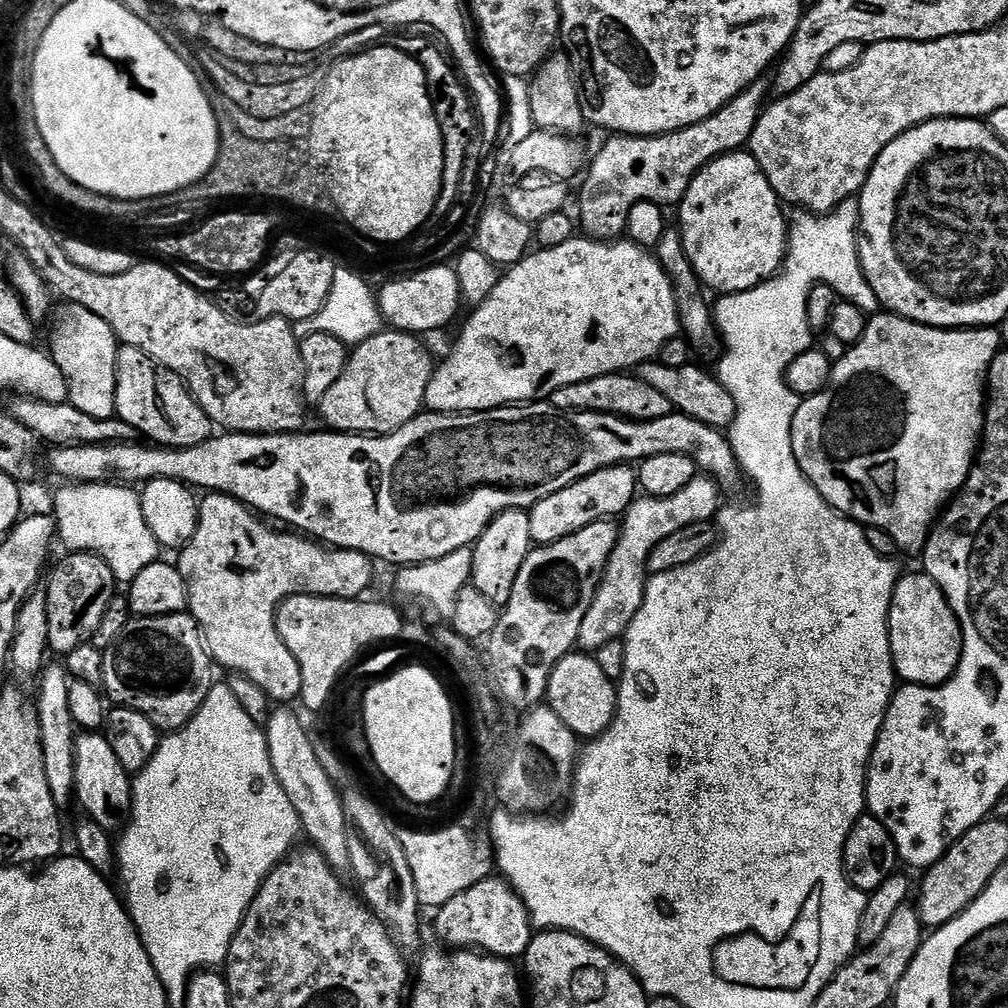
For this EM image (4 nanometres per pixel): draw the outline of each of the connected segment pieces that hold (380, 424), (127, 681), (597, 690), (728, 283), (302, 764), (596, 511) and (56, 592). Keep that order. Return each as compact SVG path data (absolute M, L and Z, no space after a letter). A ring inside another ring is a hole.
M381 330L355 345L338 382L318 401L320 416L337 434L385 436L421 415L426 386L434 371L434 359L419 335Z
M191 614L141 616L129 620L126 630L106 649L102 688L113 705L138 710L161 733L171 734L185 728L206 702L214 683L212 668L214 661Z
M573 650L552 667L546 704L577 738L595 738L602 735L616 717L617 691L614 681L606 678L598 667L595 655Z
M728 152L711 160L690 182L678 205L680 237L701 285L705 289L713 288L716 294L745 292L775 276L784 267L784 257L788 254L790 224L786 216L784 220L783 210L780 197L770 186L766 174L762 174L762 166L758 166L751 152Z
M288 706L271 713L268 723L262 731L268 740L268 753L274 774L286 790L286 798L290 798L290 806L294 806L296 817L305 837L309 836L311 847L316 848L326 858L326 862L338 874L347 873L350 869L350 853L348 837L350 825L344 816L342 792L335 782L330 780L322 768L318 757L314 754L311 740L302 730L295 711ZM290 708L290 709L288 709Z
M631 467L603 468L535 504L528 512L530 534L537 545L558 542L599 520L623 517L637 496L638 476Z
M74 552L65 557L65 560L53 570L52 577L50 577L50 572L47 577L48 585L46 585L48 617L50 618L48 647L53 653L60 652L59 654L78 650L78 646L91 641L93 634L98 630L98 622L102 622L102 614L106 614L106 606L110 606L110 602L118 594L118 582L114 578L110 566L106 566L106 562L101 556L95 556L92 552Z

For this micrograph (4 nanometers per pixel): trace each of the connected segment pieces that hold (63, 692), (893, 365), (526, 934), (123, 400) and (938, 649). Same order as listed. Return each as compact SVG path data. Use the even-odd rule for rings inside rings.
M56 662L56 664L49 663L47 667L45 667L44 671L40 673L38 681L38 693L40 692L40 697L35 697L34 703L36 706L36 713L38 714L38 722L40 723L40 737L42 738L42 762L46 762L46 782L50 782L50 794L54 798L57 809L60 810L64 810L64 807L66 807L68 803L73 803L74 789L76 787L76 738L78 735L78 729L76 723L74 722L74 714L70 714L69 691L70 677L67 668L65 668L63 663L60 662Z
M895 314L873 315L866 326L866 334L862 334L862 338L847 349L842 359L831 365L830 386L801 399L800 408L794 414L792 423L792 445L794 458L798 458L798 466L802 466L806 478L816 487L818 494L822 494L825 502L841 516L847 516L849 520L855 520L861 526L886 530L886 534L894 538L901 553L919 557L928 544L928 533L941 515L942 509L964 487L968 475L972 472L984 434L988 370L1001 348L1000 333L992 326L975 330L949 330L932 328L928 324L916 324L913 320L905 320L903 316Z
M499 875L488 876L477 885L462 890L440 908L435 909L436 936L441 945L452 950L475 950L509 962L523 957L530 946L534 929L522 898Z
M127 346L121 347L116 353L116 416L128 423L141 437L149 436L144 438L153 445L165 448L198 446L214 432L212 421L204 413L199 402L192 397L183 380L178 379L167 368L161 368L142 350Z
M917 570L901 575L900 581L894 586L892 605L888 611L888 633L892 647L892 665L896 667L897 677L904 684L922 684L935 686L945 684L956 673L964 649L964 629L960 626L960 617L954 614L949 606L944 591L930 578L927 572Z

